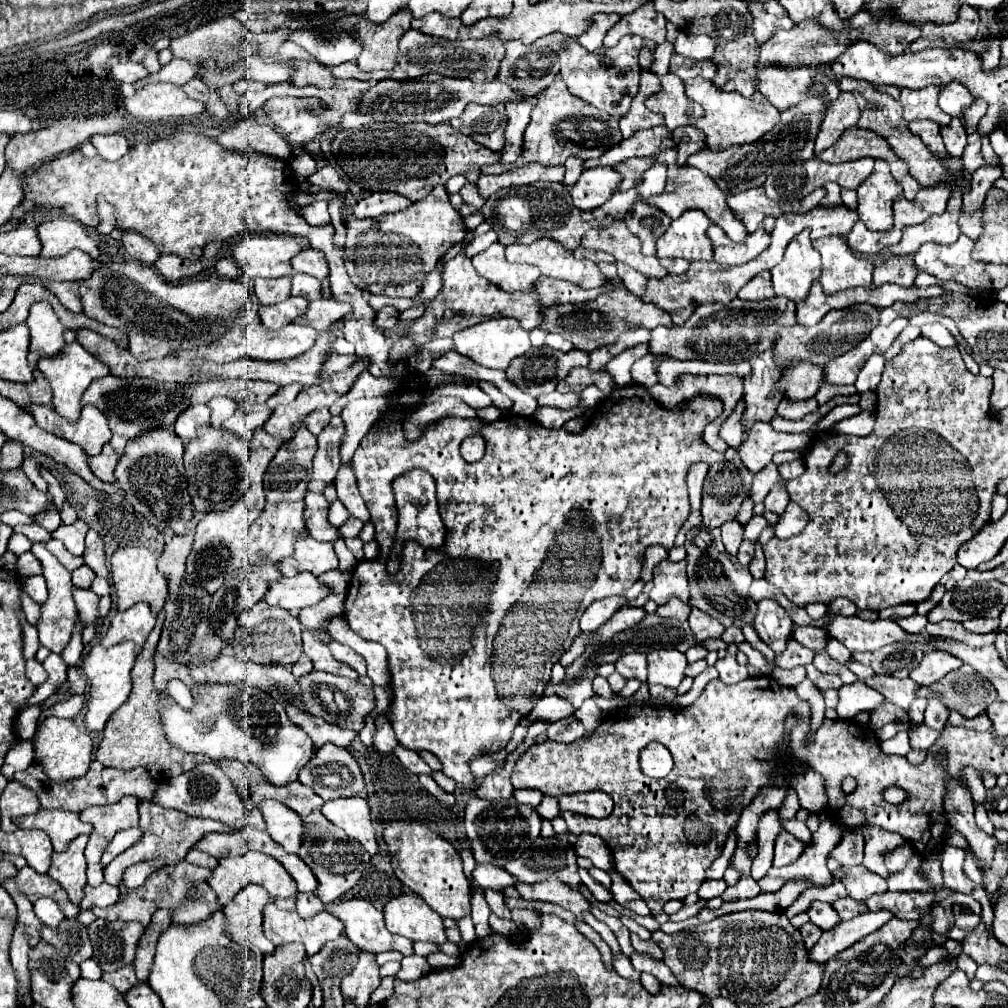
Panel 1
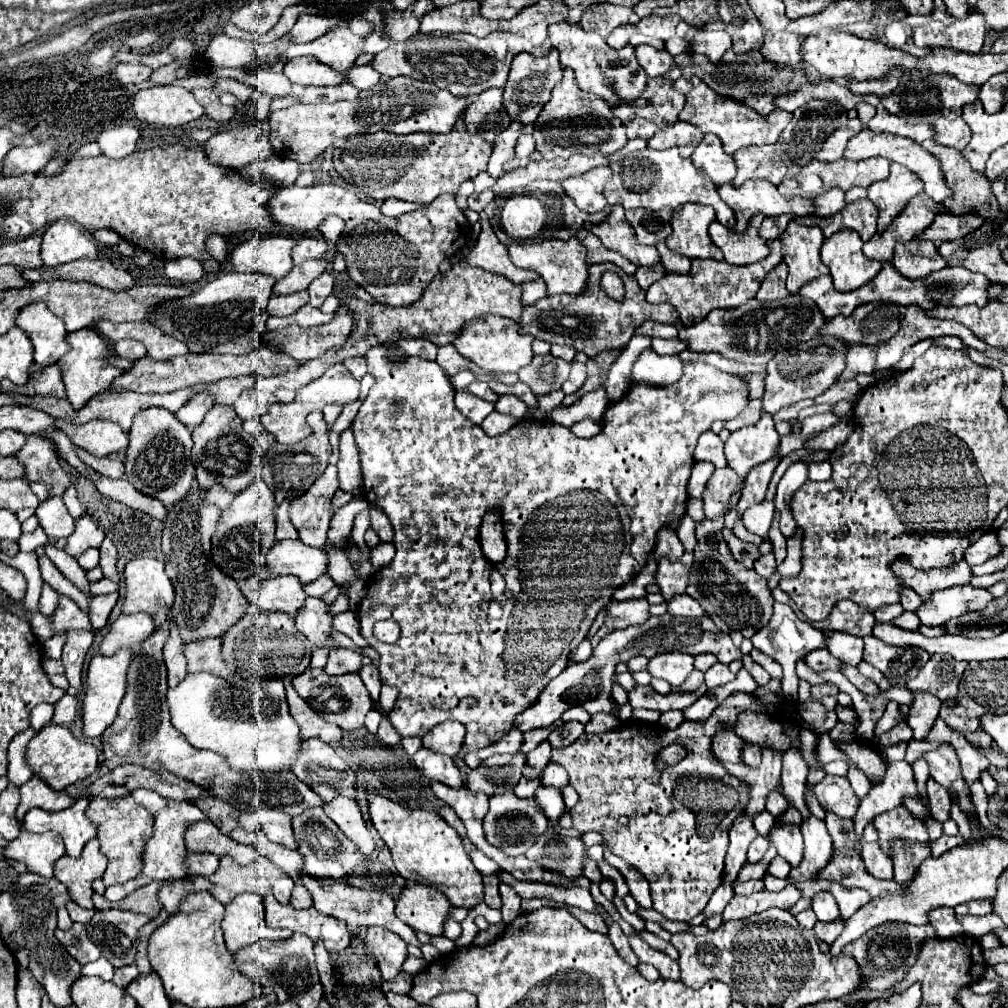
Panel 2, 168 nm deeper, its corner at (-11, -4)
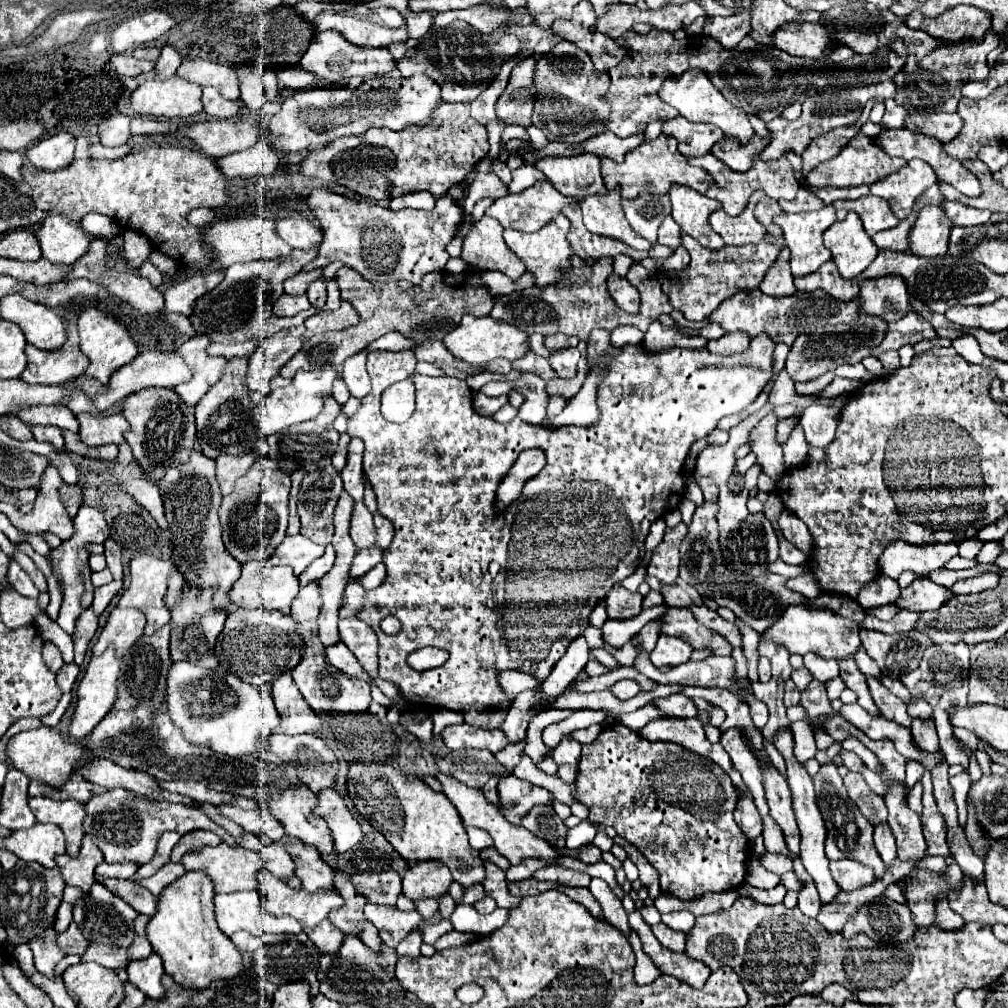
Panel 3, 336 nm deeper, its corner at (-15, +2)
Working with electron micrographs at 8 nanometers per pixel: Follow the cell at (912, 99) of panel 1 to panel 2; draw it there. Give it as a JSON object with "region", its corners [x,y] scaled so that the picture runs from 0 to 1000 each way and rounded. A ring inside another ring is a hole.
{"region":[[[904,69],[892,77],[892,85],[884,91],[884,95],[876,97],[874,103],[888,115],[896,117],[898,121],[916,121],[922,123],[924,117],[930,113],[936,113],[939,117],[949,117],[951,111],[947,107],[955,107],[955,103],[963,103],[969,99],[971,93],[969,83],[957,83],[949,79],[945,73],[916,73],[910,69]],[[896,87],[896,91],[892,91]]]}

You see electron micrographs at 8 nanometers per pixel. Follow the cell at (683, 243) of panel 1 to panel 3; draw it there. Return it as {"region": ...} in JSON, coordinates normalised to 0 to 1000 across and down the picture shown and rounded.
{"region":[[[668,185],[664,188],[664,196],[668,202],[666,214],[678,230],[703,248],[715,248],[719,244],[715,234],[703,224],[703,212],[715,206],[713,200],[678,185]]]}

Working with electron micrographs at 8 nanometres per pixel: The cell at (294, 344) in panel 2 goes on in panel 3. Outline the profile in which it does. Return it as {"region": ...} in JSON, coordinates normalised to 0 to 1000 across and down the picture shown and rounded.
{"region":[[[338,298],[338,304],[330,310],[318,310],[314,313],[309,313],[303,317],[302,322],[304,324],[303,337],[313,333],[313,331],[320,331],[320,329],[338,329],[338,327],[344,327],[348,323],[352,323],[352,319],[356,319],[356,313],[354,313],[354,308]]]}

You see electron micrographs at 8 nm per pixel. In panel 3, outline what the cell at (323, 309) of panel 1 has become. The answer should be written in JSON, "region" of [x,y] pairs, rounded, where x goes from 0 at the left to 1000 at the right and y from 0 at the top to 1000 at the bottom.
{"region":[[[281,292],[273,302],[271,302],[271,312],[273,313],[291,313],[299,308],[305,308],[309,302],[303,294],[285,294]]]}

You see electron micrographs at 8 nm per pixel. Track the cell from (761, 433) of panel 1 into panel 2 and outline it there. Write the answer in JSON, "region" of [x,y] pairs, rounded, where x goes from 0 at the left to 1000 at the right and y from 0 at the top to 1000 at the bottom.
{"region":[[[757,411],[749,423],[729,427],[719,438],[721,462],[733,472],[741,472],[747,462],[757,460],[769,452],[771,440],[773,431],[769,429],[767,415]]]}

